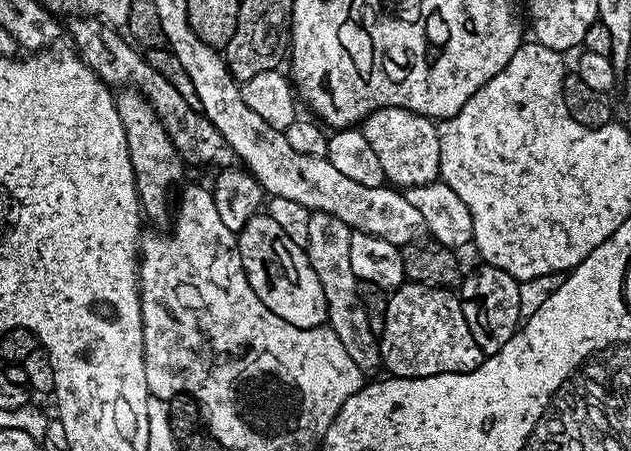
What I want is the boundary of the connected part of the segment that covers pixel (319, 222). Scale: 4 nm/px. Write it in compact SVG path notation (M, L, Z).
M316 210L309 216L309 240L305 249L309 264L313 264L313 272L317 272L317 280L321 280L321 292L325 292L326 325L337 332L337 340L345 344L345 352L349 352L353 364L365 372L371 372L381 366L379 338L369 328L369 316L365 316L359 295L360 281L353 272L353 263L349 261L352 233L351 227L337 220L337 216Z

